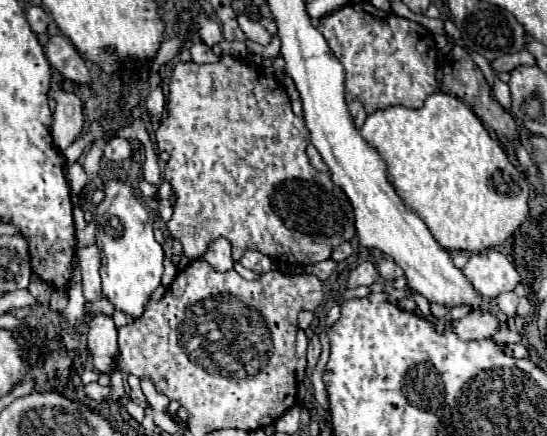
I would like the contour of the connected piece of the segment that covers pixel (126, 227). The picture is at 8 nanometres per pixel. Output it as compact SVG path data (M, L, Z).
M120 179L102 181L102 203L96 205L96 245L102 253L102 295L108 297L116 309L140 317L150 295L160 287L162 279L162 245L156 243L152 233L152 219L146 207L134 197L130 185Z

